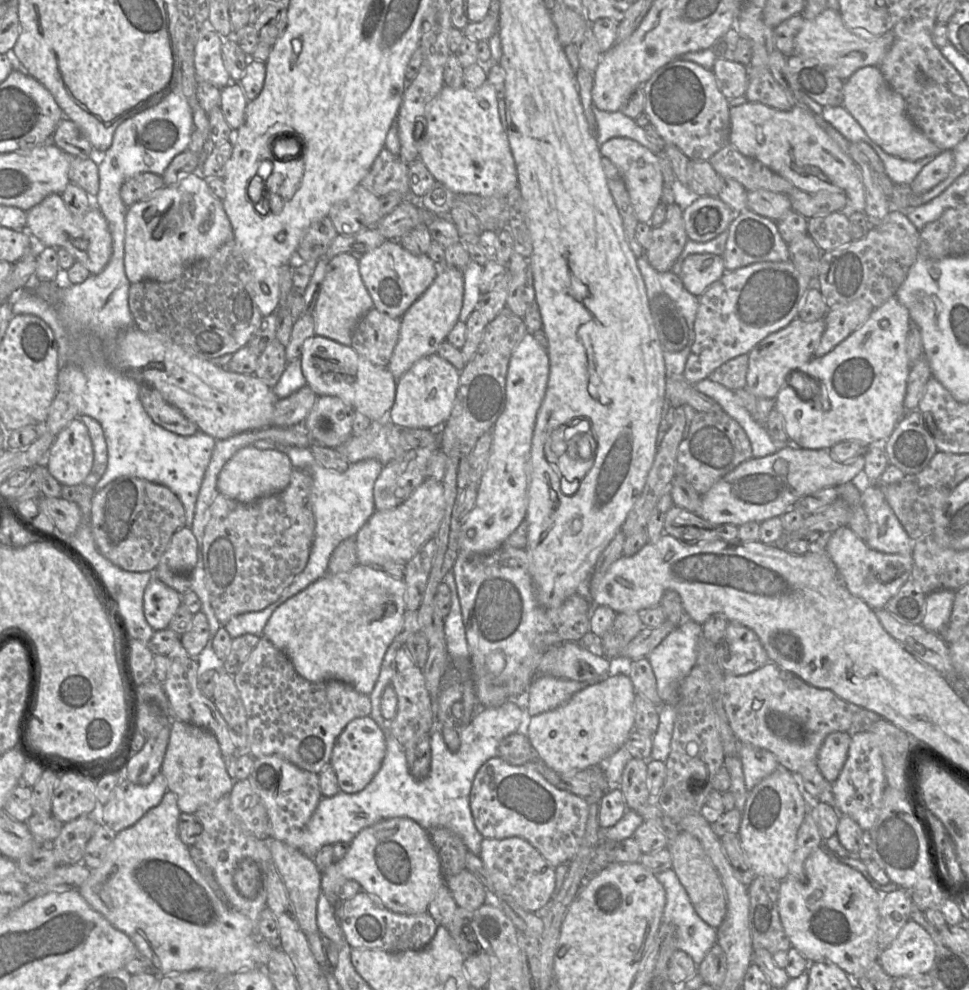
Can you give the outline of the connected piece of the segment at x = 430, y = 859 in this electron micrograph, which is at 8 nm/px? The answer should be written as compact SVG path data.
M395 817L382 820L360 831L351 841L349 851L338 861L334 861L322 872L321 889L325 895L338 895L341 886L348 880L355 880L363 891L377 896L387 909L400 914L428 912L431 901L445 882L438 852L429 832L418 822L408 817Z

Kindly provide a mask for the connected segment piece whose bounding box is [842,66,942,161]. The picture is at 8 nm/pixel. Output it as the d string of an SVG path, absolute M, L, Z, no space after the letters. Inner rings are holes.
M867 66L857 70L844 81L843 96L842 106L886 153L904 160L917 161L935 157L942 152L912 123L907 115L904 98L887 84L879 67Z

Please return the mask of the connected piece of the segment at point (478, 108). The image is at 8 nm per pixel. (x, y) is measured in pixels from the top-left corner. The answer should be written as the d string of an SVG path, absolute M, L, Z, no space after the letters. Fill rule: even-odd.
M487 80L475 90L444 85L426 107L426 132L419 159L435 181L460 194L504 197L518 186L515 161L504 130L495 89Z

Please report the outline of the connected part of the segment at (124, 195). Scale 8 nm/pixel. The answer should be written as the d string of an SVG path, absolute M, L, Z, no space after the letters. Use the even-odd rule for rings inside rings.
M147 172L126 180L121 187L120 195L124 204L129 208L133 204L155 195L164 187L166 186L162 176Z

